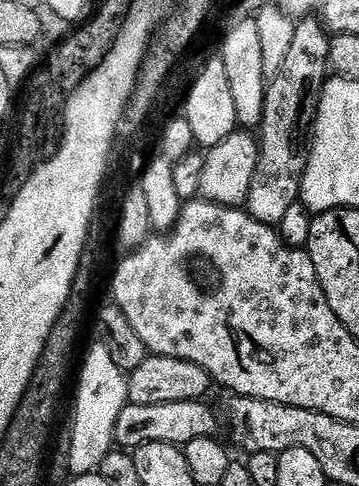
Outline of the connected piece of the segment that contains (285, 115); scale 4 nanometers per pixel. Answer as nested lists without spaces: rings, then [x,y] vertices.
[[[316,17],[302,18],[295,25],[295,37],[291,40],[291,49],[283,64],[279,64],[279,72],[275,72],[265,88],[263,100],[263,120],[259,127],[257,151],[259,160],[255,164],[255,176],[251,180],[251,192],[247,192],[247,200],[243,207],[259,224],[274,228],[280,227],[283,216],[291,207],[298,205],[301,196],[301,178],[307,165],[307,143],[311,138],[313,121],[317,119],[317,105],[321,99],[321,90],[326,84],[329,68],[329,39],[324,25]]]

